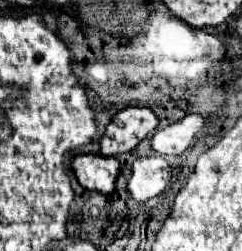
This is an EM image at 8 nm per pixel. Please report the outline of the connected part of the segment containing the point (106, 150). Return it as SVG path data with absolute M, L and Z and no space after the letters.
M125 108L113 116L101 136L101 154L119 156L133 150L149 132L155 132L159 120L149 108Z

